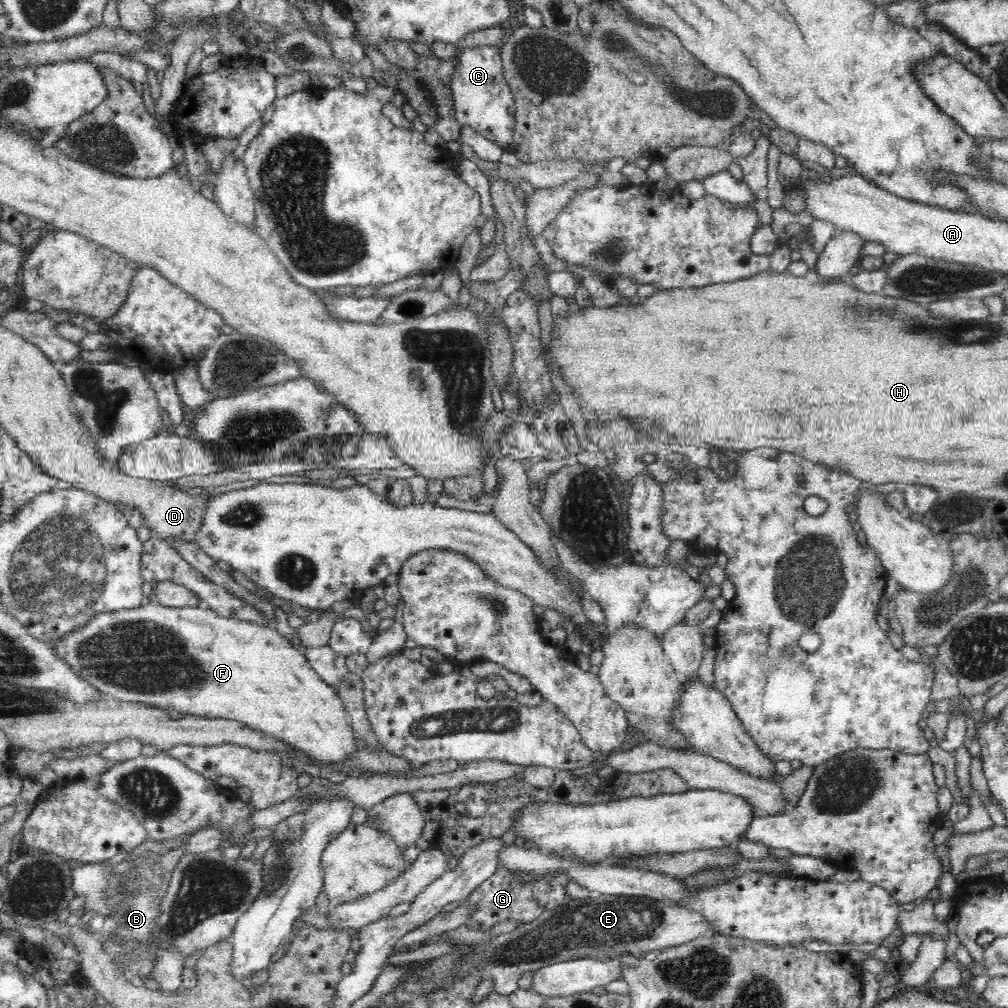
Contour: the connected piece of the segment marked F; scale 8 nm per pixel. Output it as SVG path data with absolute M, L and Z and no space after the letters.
M148 603L138 606L138 608L132 608L132 610L100 612L88 624L82 630L78 630L80 634L70 634L64 640L54 640L54 644L50 642L50 646L60 650L60 654L58 654L60 658L64 658L66 662L72 662L72 666L76 666L80 670L80 674L84 674L84 678L88 678L90 682L96 682L96 687L111 698L116 698L120 701L143 702L145 705L160 707L165 712L166 710L174 709L181 713L190 713L201 717L237 720L248 725L248 728L262 733L264 737L270 737L270 739L292 748L294 752L302 753L305 758L309 758L313 763L324 765L324 768L332 767L333 765L346 767L347 763L350 763L359 752L359 738L354 732L352 717L346 710L344 699L340 696L338 688L330 686L324 679L320 678L320 675L306 658L306 653L292 647L288 639L280 635L276 628L258 626L253 624L253 622L241 621L233 616L225 617L204 606L174 608L160 603L155 605Z

